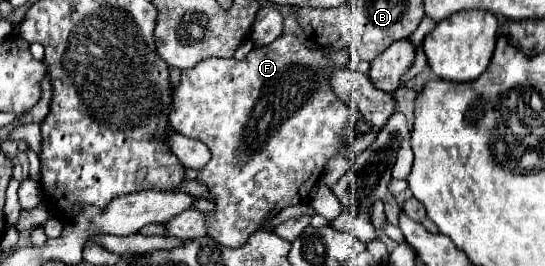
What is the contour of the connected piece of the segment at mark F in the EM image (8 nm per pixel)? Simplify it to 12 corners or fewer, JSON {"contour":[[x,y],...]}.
{"contour":[[281,34],[181,72],[211,236],[309,200],[361,116],[347,48]]}

